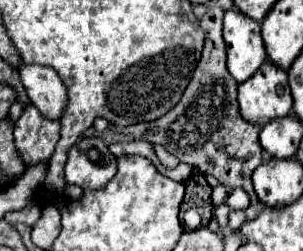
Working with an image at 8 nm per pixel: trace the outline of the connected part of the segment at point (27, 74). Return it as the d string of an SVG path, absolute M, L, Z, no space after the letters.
M24 65L20 69L22 85L32 105L50 121L58 121L68 107L68 91L56 71L42 65Z

